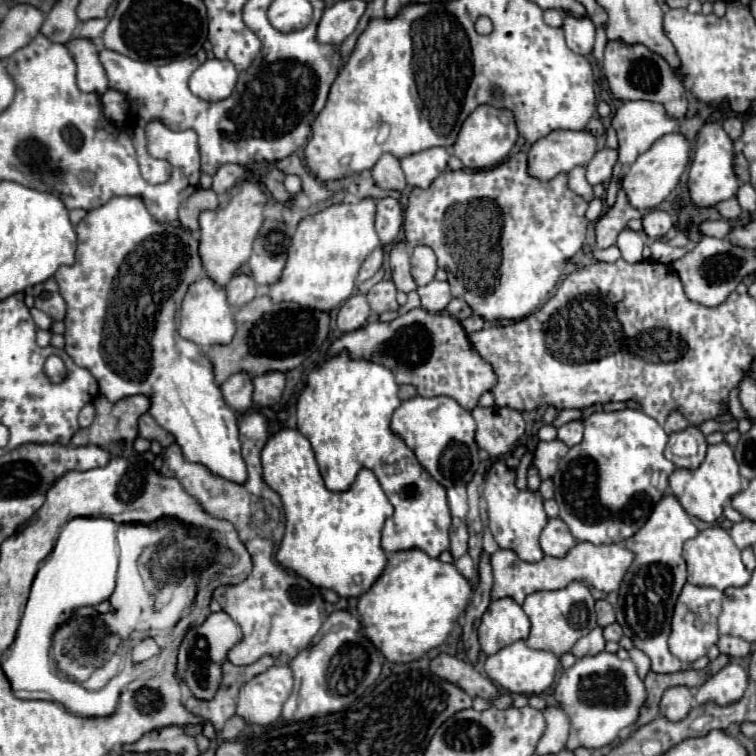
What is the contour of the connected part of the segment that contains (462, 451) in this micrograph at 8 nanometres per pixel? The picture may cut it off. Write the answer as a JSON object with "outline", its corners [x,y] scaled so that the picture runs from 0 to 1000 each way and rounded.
{"outline":[[[549,524],[536,532],[520,545],[517,569],[525,574],[552,603],[557,616],[589,646],[620,640],[631,616],[631,590],[628,590],[628,558],[623,545],[610,540],[594,524],[575,524],[560,526]]]}

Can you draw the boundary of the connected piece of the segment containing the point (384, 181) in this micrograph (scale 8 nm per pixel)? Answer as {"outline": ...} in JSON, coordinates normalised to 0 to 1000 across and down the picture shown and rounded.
{"outline":[[[507,204],[501,209],[501,214],[493,220],[491,225],[491,233],[493,238],[499,241],[501,249],[507,251],[525,251],[525,254],[533,254],[536,251],[536,233],[533,233],[533,225],[528,220],[528,212],[520,209],[517,204]]]}

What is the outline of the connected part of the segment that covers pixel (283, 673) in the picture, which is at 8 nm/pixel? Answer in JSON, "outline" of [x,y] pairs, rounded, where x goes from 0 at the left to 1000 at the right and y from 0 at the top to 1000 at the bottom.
{"outline":[[[358,881],[316,913],[313,947],[319,947],[327,958],[353,960],[369,950],[385,913],[388,892],[382,881]]]}

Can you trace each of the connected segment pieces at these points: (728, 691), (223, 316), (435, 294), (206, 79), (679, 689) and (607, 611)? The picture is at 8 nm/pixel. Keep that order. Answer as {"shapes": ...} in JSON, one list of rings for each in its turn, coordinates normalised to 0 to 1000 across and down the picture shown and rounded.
{"shapes":[[[[962,878],[948,892],[938,894],[935,902],[922,913],[922,931],[946,929],[964,934],[975,929],[988,910],[988,889],[978,878]]],[[[266,365],[255,378],[250,378],[245,397],[239,402],[239,429],[237,429],[239,447],[261,455],[261,458],[284,458],[284,455],[303,455],[311,442],[308,410],[300,402],[298,384],[287,381],[274,365]]],[[[573,370],[562,378],[554,378],[552,389],[557,392],[557,402],[565,413],[586,413],[589,405],[599,394],[597,384],[594,384],[594,373],[581,373],[581,370]]],[[[276,77],[253,98],[250,116],[258,127],[274,135],[287,135],[308,122],[311,108],[313,108],[313,93],[306,82]]],[[[893,907],[877,918],[874,944],[888,955],[898,955],[911,944],[914,934],[917,934],[914,913],[909,907]]],[[[792,794],[790,796],[790,828],[800,831],[806,825],[813,823],[813,812],[811,812],[811,802],[803,794]]]]}

